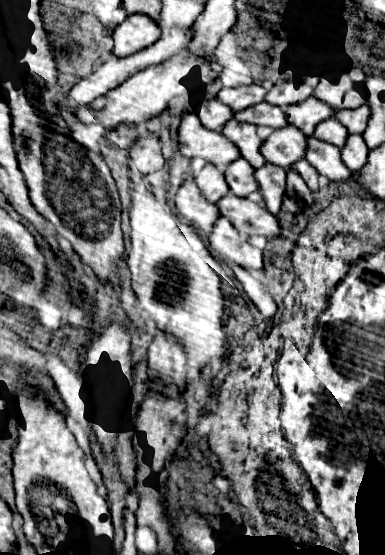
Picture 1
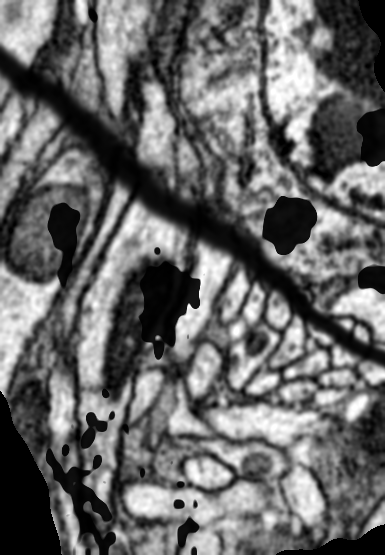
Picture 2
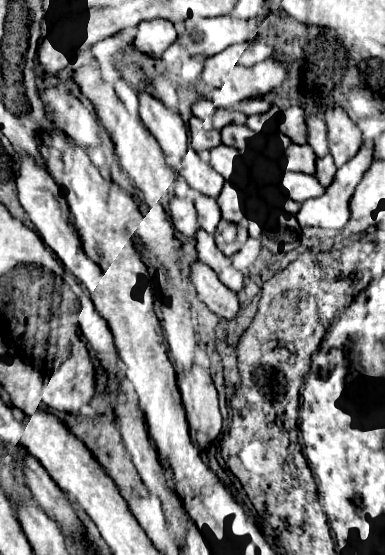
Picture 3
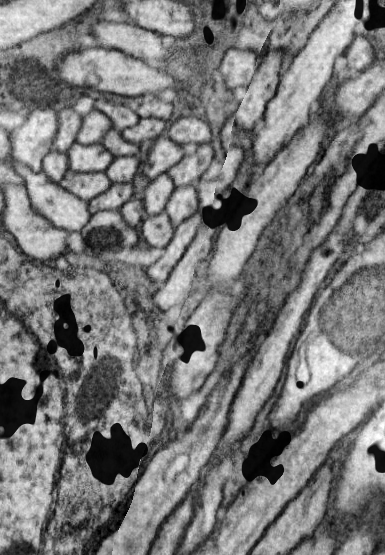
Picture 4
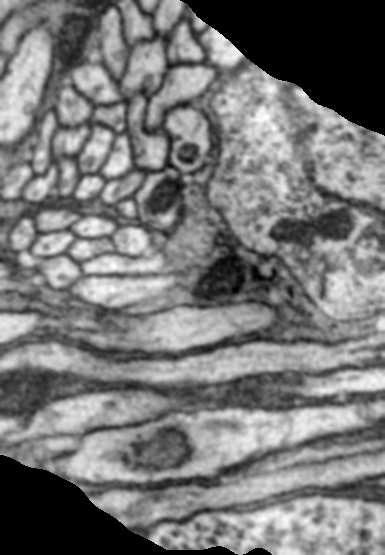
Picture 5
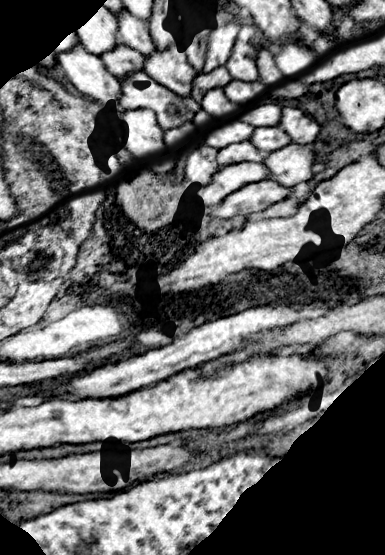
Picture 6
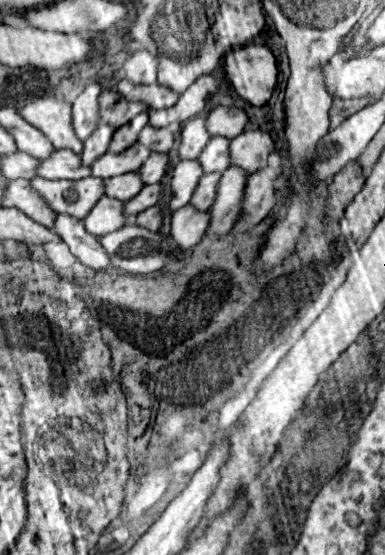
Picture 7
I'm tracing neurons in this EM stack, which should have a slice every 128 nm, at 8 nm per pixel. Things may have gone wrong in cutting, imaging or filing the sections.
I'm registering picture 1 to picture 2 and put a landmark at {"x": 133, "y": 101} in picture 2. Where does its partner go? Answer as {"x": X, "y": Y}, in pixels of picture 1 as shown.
{"x": 156, "y": 418}

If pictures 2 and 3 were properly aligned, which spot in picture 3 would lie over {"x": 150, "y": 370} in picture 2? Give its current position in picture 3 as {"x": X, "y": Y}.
{"x": 120, "y": 161}

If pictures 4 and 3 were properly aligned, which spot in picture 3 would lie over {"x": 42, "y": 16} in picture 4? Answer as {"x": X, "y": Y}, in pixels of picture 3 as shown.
{"x": 322, "y": 15}

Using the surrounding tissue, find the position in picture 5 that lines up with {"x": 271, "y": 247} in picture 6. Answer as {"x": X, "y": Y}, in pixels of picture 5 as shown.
{"x": 88, "y": 334}

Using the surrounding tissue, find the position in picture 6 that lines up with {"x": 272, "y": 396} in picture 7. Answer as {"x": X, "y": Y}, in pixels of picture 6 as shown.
{"x": 177, "y": 372}

